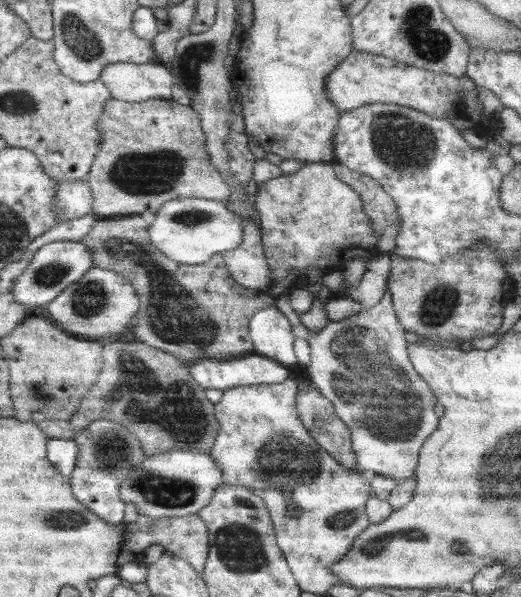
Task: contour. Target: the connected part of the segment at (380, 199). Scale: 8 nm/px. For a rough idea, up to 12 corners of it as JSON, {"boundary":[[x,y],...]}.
{"boundary":[[333,163],[362,200],[376,249],[390,253],[400,231],[397,205],[369,175]]}

